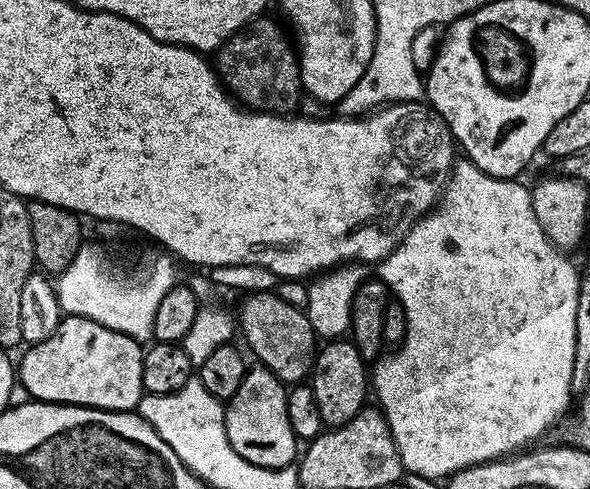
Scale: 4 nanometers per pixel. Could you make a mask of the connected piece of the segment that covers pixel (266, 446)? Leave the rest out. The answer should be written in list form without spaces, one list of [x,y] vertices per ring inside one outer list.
[[[253,364],[246,369],[239,392],[227,399],[225,427],[231,448],[235,448],[243,460],[259,464],[259,468],[278,470],[298,461],[299,439],[291,428],[291,420],[287,420],[286,383],[275,377],[266,366]]]

